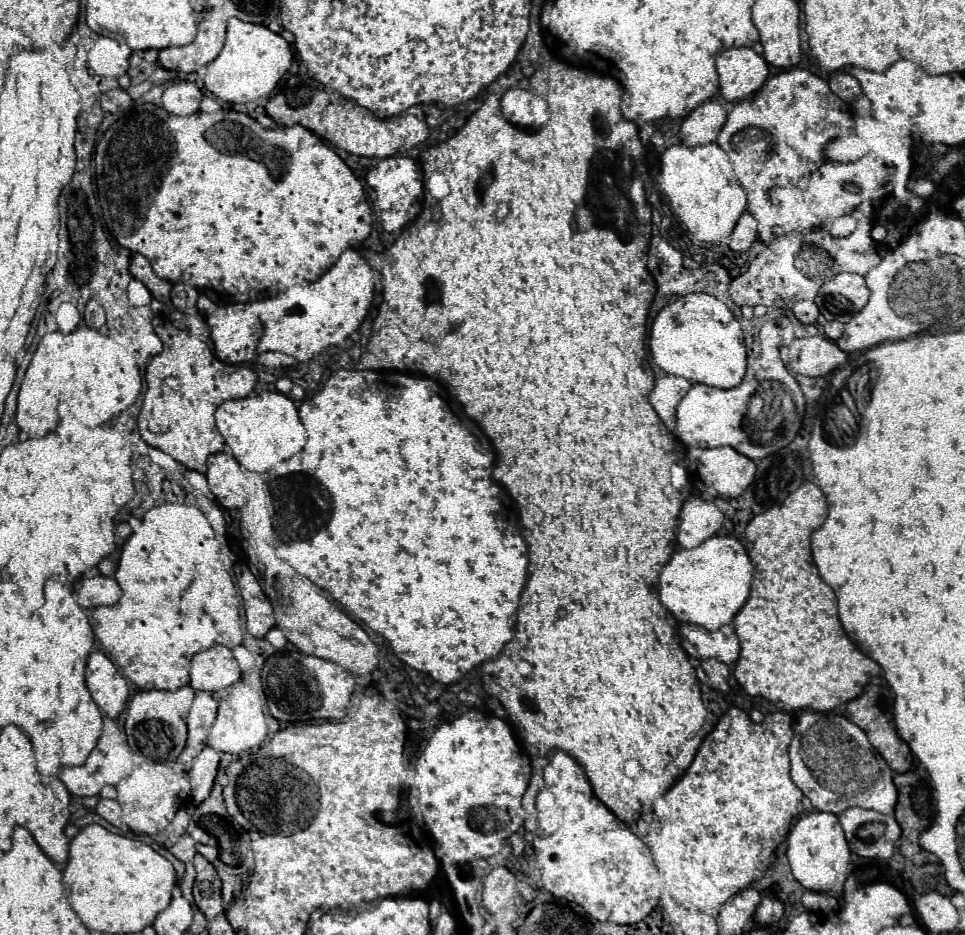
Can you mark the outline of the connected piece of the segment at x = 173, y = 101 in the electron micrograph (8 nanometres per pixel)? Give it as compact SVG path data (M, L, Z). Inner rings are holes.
M183 80L183 82L173 82L165 88L161 104L171 114L189 116L199 110L201 100L203 100L203 92L195 86L195 82Z

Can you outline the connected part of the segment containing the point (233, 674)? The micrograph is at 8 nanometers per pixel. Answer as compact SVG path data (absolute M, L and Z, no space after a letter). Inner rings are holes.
M213 646L193 656L189 676L193 690L219 692L233 686L239 680L241 672L229 648Z

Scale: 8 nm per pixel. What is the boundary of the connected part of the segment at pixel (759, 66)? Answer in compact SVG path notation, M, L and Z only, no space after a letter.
M751 46L725 48L715 62L719 88L727 100L739 100L755 92L767 78L767 62Z

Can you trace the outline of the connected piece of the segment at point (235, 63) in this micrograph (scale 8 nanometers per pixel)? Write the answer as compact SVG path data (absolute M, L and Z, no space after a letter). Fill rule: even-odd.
M231 18L221 54L207 64L205 88L223 102L249 104L271 94L293 61L291 45L281 34L271 32L261 24L247 24Z

